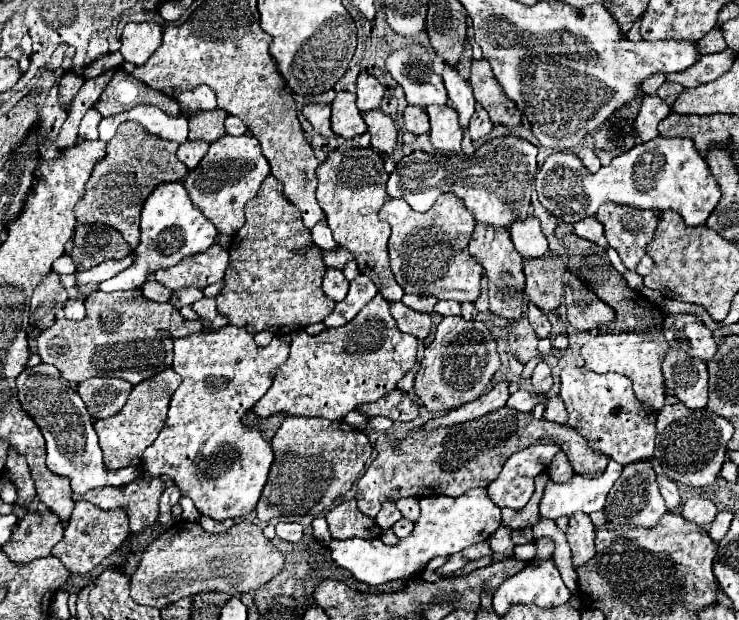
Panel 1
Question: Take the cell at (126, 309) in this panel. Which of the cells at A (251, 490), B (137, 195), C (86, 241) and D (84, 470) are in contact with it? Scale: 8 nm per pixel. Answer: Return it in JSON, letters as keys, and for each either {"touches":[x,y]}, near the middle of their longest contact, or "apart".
{"A":{"touches":[179,338]},"B":"apart","C":"apart","D":{"touches":[58,370]}}

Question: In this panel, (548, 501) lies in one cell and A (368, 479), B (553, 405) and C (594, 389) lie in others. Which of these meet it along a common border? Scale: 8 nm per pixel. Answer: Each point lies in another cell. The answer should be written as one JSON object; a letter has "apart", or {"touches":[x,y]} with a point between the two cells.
{"A":{"touches":[594,476]},"B":"apart","C":{"touches":[616,461]}}

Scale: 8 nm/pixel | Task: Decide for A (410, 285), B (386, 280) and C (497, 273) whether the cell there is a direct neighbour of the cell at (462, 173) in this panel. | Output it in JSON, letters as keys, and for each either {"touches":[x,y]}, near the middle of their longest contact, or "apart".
{"A":{"touches":[435,201]},"B":{"touches":[386,184]},"C":{"touches":[492,225]}}

